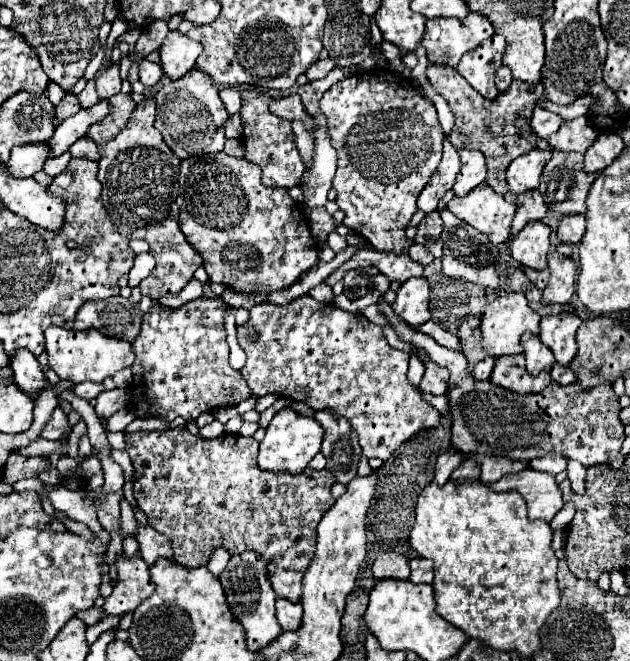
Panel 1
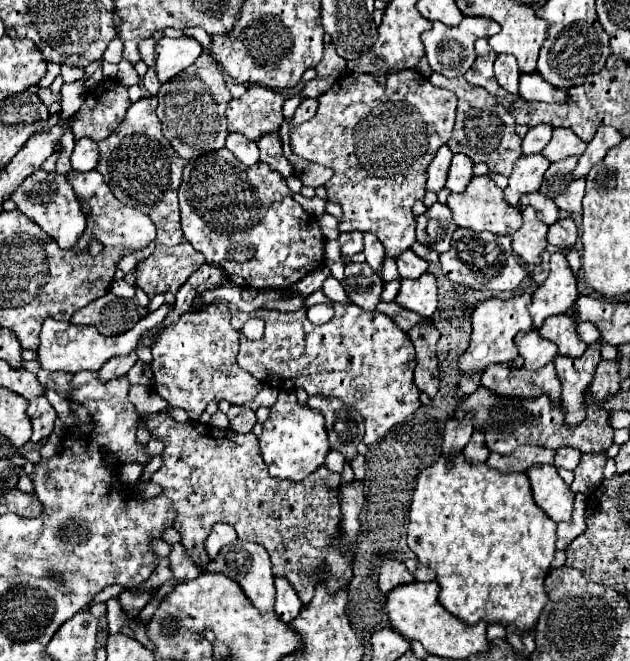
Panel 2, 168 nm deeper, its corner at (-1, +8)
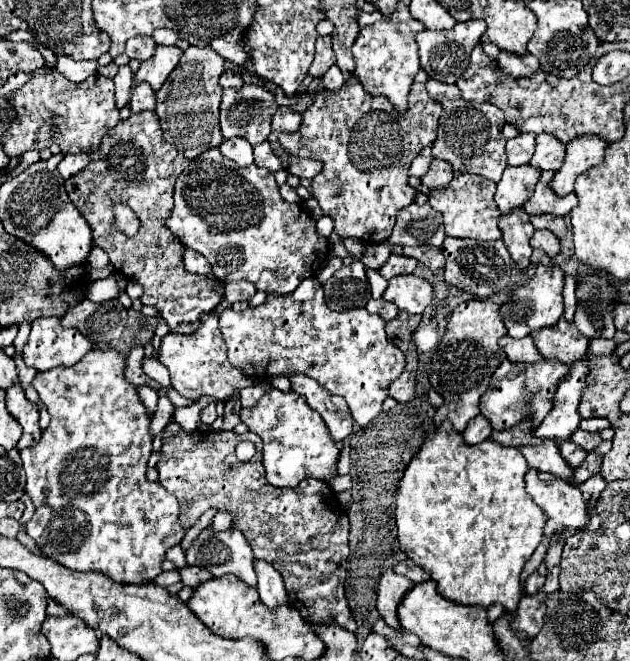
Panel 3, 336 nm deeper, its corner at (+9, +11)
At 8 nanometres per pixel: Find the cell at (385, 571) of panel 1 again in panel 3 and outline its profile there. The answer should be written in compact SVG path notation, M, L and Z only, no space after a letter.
M393 569L383 571L377 585L377 611L389 627L399 627L397 605L409 587L413 585L403 575L397 575Z

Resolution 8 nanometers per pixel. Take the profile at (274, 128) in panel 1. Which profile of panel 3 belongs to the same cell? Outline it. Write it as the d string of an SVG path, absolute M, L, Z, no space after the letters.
M263 141L263 143L255 145L255 165L263 167L263 169L269 169L271 173L283 169L281 159L269 147L269 141Z

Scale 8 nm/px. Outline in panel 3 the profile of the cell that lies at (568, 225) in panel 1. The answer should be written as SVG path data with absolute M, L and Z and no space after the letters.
M539 229L531 237L531 247L533 249L543 249L549 257L555 257L559 253L559 249L561 249L561 243L555 237L555 233L549 233L549 229Z

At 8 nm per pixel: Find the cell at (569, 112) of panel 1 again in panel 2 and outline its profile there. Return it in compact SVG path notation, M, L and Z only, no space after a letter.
M539 72L533 74L521 74L519 78L519 96L525 100L537 100L537 102L563 102L567 100L567 94L549 82L545 82Z

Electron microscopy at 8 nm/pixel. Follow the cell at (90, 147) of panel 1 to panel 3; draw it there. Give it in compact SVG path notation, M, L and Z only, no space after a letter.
M75 153L75 155L65 155L63 161L59 163L59 173L63 179L69 179L73 173L81 171L83 167L89 165L89 153Z

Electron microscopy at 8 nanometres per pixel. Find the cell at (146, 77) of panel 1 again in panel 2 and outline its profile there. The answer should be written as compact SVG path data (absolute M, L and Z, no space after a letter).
M149 68L147 74L143 76L143 88L149 96L157 96L159 94L159 88L161 88L161 82L159 78L155 76L155 68Z

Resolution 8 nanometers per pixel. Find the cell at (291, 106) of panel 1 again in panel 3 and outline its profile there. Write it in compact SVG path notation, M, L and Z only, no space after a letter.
M225 89L221 101L221 133L225 139L243 137L251 145L257 145L267 139L275 109L275 101L265 101L251 95L241 95L241 91L235 89Z

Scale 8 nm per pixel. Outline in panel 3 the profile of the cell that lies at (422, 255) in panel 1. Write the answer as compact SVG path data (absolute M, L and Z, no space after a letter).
M393 247L393 253L399 253L399 255L409 255L417 261L421 261L423 265L427 265L429 269L443 269L443 255L441 255L441 249L437 247Z

